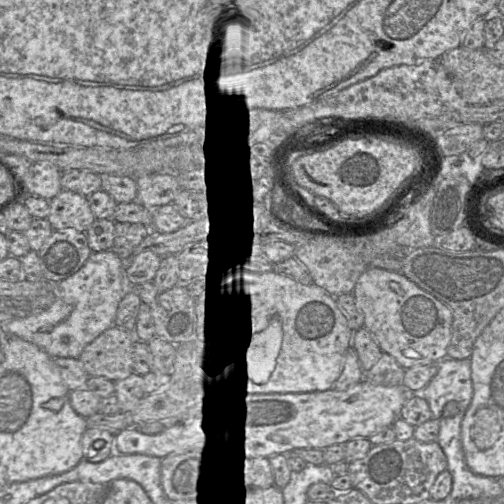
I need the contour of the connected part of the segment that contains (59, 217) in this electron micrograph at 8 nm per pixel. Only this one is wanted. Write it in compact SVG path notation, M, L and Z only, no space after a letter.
M62 189L49 201L47 217L54 230L75 229L86 232L96 220L86 196Z

